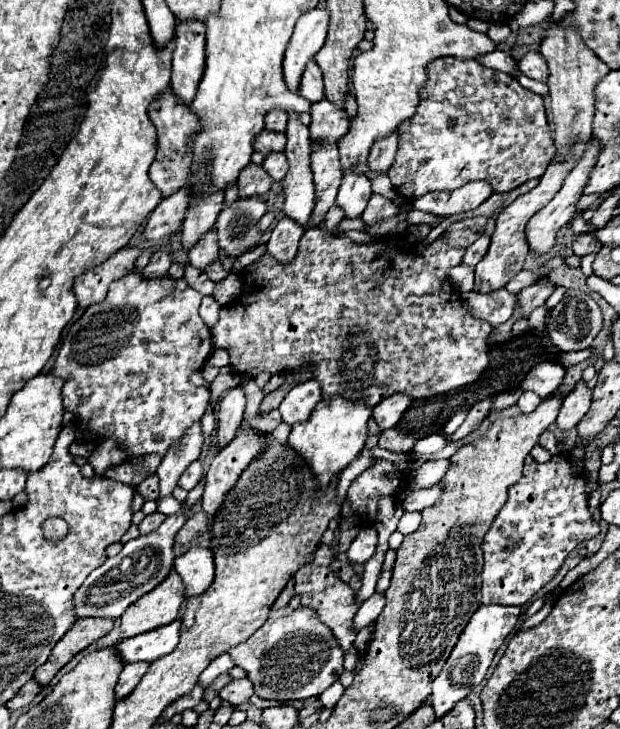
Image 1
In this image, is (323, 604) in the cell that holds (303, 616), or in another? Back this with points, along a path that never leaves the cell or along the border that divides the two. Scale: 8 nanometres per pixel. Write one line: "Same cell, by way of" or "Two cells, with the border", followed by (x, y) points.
Two cells, with the border (300, 606), (311, 607), (316, 612), (318, 619), (327, 628), (332, 630), (337, 643), (345, 652)

